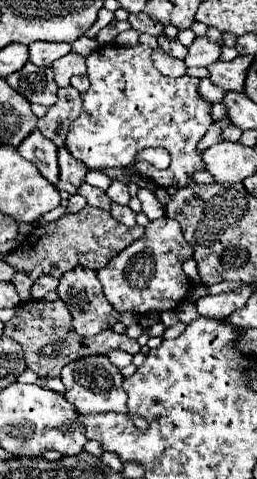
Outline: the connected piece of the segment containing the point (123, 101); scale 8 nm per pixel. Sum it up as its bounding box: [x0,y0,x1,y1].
[65,45,211,189]

